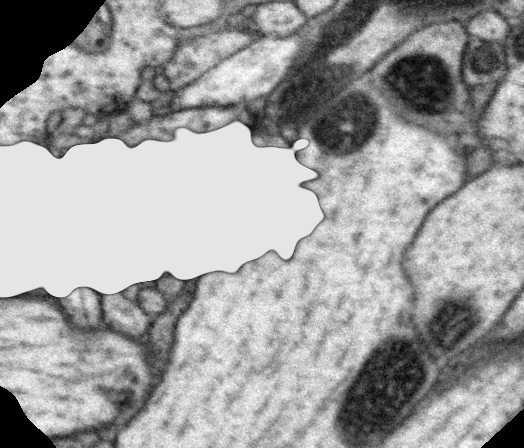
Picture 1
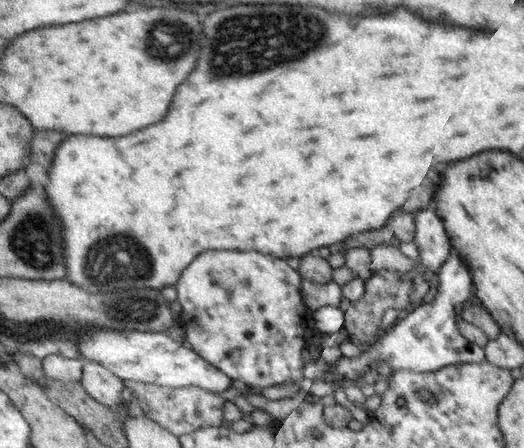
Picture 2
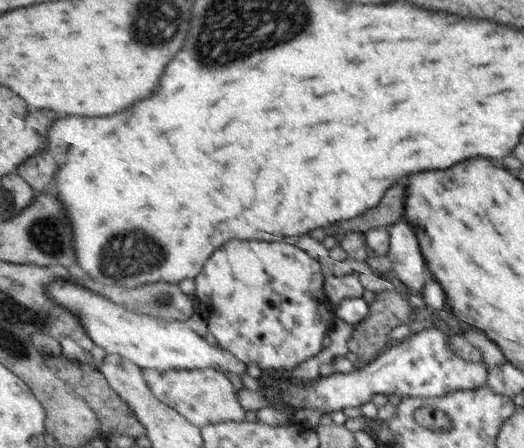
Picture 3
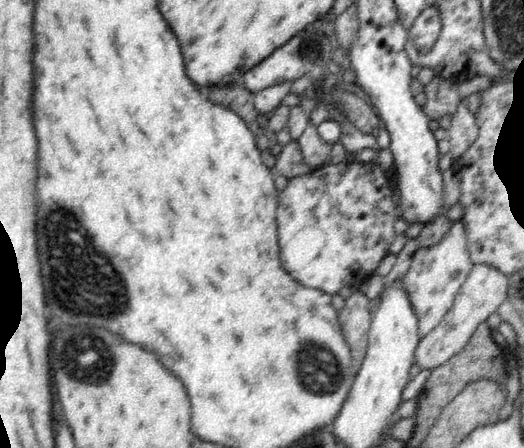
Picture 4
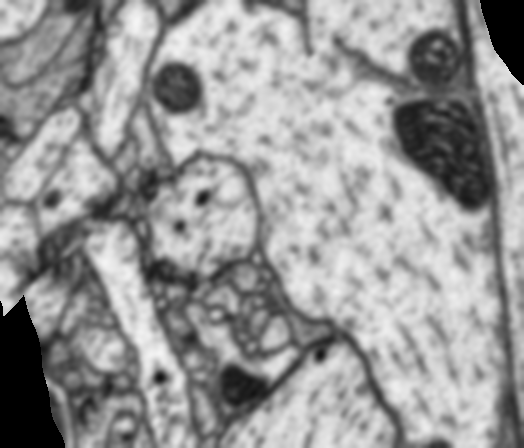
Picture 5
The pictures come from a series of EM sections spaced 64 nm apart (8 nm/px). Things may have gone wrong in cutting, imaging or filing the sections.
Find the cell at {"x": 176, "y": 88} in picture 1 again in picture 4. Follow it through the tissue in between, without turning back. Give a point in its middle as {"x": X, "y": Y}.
{"x": 436, "y": 271}

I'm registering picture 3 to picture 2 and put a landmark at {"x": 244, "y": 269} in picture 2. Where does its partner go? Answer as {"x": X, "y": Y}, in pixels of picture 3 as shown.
{"x": 266, "y": 258}

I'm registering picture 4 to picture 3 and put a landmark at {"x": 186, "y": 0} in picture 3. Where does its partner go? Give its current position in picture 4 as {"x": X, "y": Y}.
{"x": 57, "y": 323}

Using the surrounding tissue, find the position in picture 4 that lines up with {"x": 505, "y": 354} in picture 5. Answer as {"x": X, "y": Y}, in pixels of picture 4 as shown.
{"x": 42, "y": 67}

